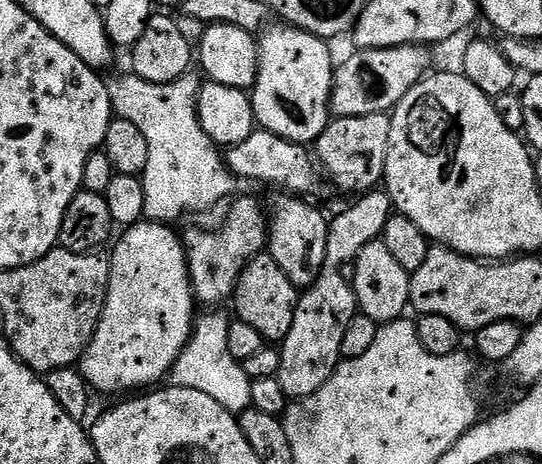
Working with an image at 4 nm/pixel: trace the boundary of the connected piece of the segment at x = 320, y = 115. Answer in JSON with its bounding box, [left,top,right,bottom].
[249,25,336,145]

